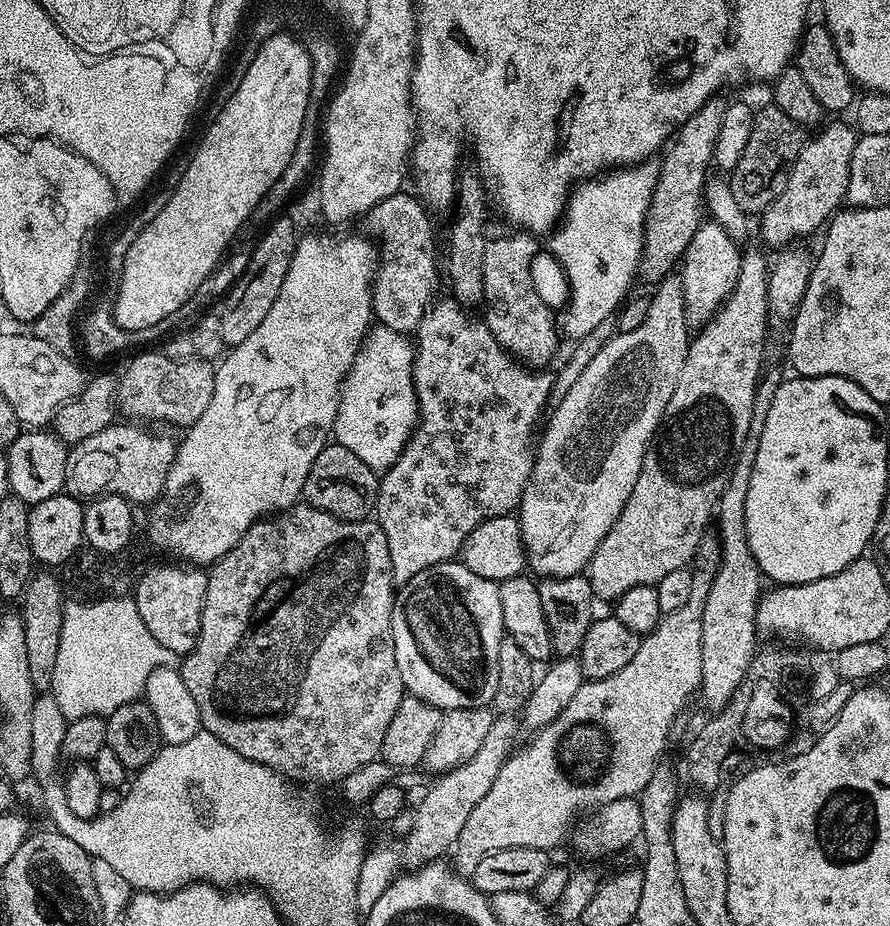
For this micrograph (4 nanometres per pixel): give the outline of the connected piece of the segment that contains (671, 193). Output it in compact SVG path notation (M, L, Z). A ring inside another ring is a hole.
M724 94L711 96L676 131L670 147L663 153L664 160L659 161L660 173L644 219L644 248L640 252L638 273L639 279L651 286L659 285L671 273L668 271L683 257L690 246L690 238L694 238L698 226L705 219L704 185L710 177L708 168L713 167L712 155L718 142L718 130L722 130L722 118L726 118L730 103L726 97Z

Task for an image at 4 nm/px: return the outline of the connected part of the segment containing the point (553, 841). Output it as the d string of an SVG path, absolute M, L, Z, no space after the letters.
M706 534L692 556L690 598L686 598L686 603L678 606L678 610L661 615L656 629L641 639L638 654L634 654L634 659L627 666L622 666L618 674L585 682L578 694L570 698L566 710L533 735L536 737L529 742L528 748L509 755L498 770L493 786L463 823L462 832L451 849L451 863L461 876L472 877L478 862L497 850L510 850L514 846L553 850L563 842L568 826L579 812L588 814L627 796L639 797L646 782L650 782L650 774L654 774L657 764L661 763L663 756L660 755L668 744L668 731L676 715L687 706L692 695L695 697L699 693L702 682L702 616L719 569L720 555L719 539Z

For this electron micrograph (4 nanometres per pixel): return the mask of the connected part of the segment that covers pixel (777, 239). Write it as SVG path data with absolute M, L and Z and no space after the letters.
M840 118L833 120L836 120L833 124L825 123L813 140L811 137L804 143L794 162L794 170L790 170L790 178L786 178L786 190L782 190L782 194L778 194L774 202L770 202L768 209L759 213L760 236L774 248L773 250L795 245L811 232L819 233L832 219L837 209L845 203L848 195L850 162L858 132L851 123L843 124Z

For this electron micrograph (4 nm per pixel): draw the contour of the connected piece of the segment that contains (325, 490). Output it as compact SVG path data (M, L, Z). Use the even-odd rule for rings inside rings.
M329 442L322 454L314 458L314 466L310 466L310 474L306 474L302 496L312 507L334 514L339 520L367 520L373 515L379 489L380 481L374 469L351 450L346 450L346 446Z

